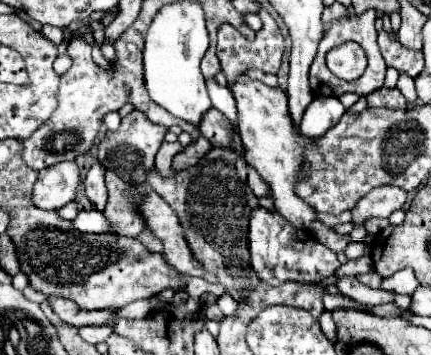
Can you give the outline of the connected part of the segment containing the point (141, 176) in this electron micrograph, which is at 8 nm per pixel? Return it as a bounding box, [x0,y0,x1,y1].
[97,110,167,186]

